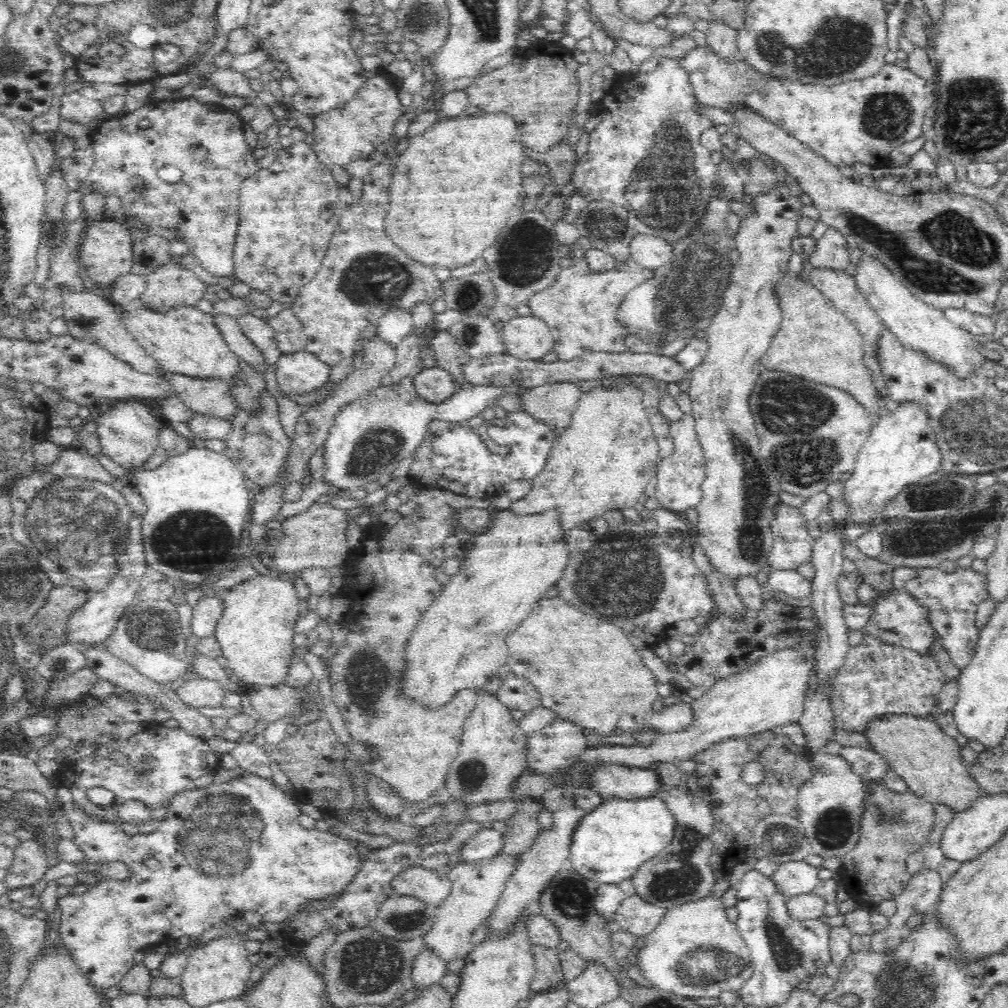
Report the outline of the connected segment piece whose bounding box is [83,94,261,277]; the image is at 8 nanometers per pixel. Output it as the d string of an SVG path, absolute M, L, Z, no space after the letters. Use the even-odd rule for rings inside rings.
M197 95L185 99L158 99L150 100L144 106L138 105L132 112L122 116L113 116L104 120L97 128L91 130L91 140L93 140L93 147L95 152L95 161L90 174L86 177L83 185L85 187L93 188L94 191L105 194L106 196L118 196L121 199L121 208L129 210L138 220L147 222L147 224L161 224L164 228L171 229L174 233L180 236L180 239L185 241L190 251L199 259L201 267L206 269L212 275L220 277L233 277L232 252L234 250L235 236L239 222L239 190L241 184L254 176L261 166L258 160L251 152L252 148L246 143L244 139L244 125L238 112L228 111L228 109L218 102L204 102L200 100ZM147 118L151 122L151 127L147 129L137 128L140 120ZM162 166L176 166L183 172L184 178L179 183L165 183L162 179L156 178L156 174L160 172Z

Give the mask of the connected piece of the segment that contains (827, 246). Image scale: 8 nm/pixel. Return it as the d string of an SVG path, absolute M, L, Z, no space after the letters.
M829 227L826 234L816 240L815 250L809 260L813 267L846 269L851 264L852 249L843 232Z

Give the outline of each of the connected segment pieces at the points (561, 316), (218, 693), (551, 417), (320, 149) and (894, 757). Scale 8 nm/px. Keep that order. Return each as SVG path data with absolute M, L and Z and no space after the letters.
M570 245L565 252L573 255L573 265L568 269L562 268L552 285L530 296L526 303L532 311L531 316L542 319L550 328L555 339L553 351L557 352L559 360L570 360L590 352L619 353L627 350L623 339L628 333L619 328L615 313L626 294L652 276L653 269L629 259L620 268L592 272L587 268L585 250L580 245Z
M202 678L175 685L175 691L182 702L195 709L221 706L228 695L216 681Z
M554 383L525 389L520 396L523 400L523 406L520 410L528 411L528 413L545 420L553 429L557 428L562 431L569 424L582 393L577 383Z
M370 78L367 85L357 94L354 100L343 104L338 109L314 116L312 146L335 176L338 186L346 187L350 176L342 166L352 160L372 159L372 154L382 144L389 144L390 136L394 134L396 120L402 118L409 107L402 104L398 98L398 90L392 86L390 78Z
M890 715L872 726L866 734L877 751L908 785L909 790L932 804L946 806L953 813L966 812L984 798L984 790L972 777L970 766L962 757L962 748L954 736L944 732L932 718L919 719L904 715Z

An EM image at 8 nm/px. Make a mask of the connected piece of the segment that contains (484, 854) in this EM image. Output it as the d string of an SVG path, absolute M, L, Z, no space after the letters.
M482 827L461 850L464 861L478 861L498 857L505 845L505 833Z

